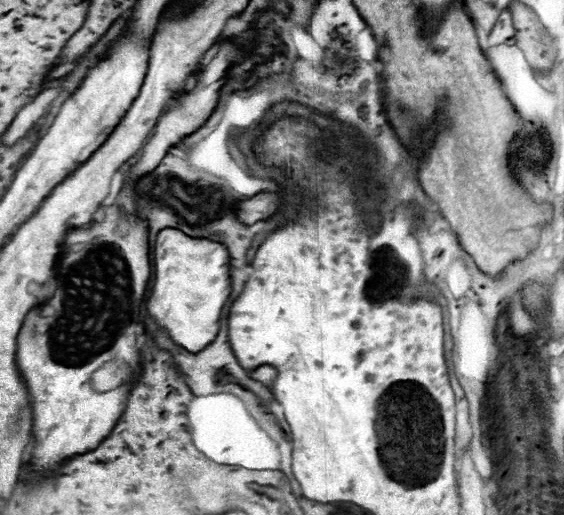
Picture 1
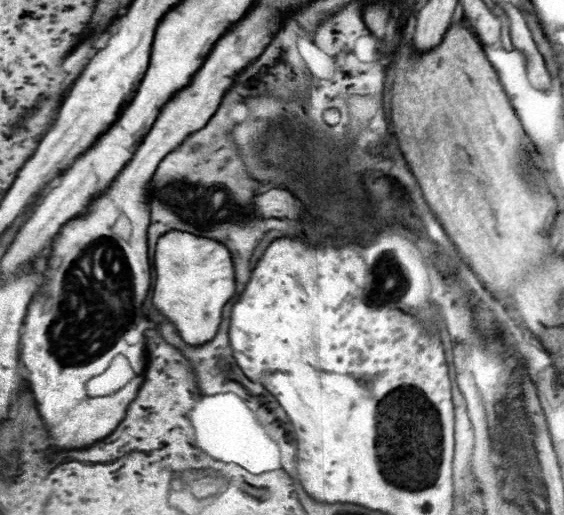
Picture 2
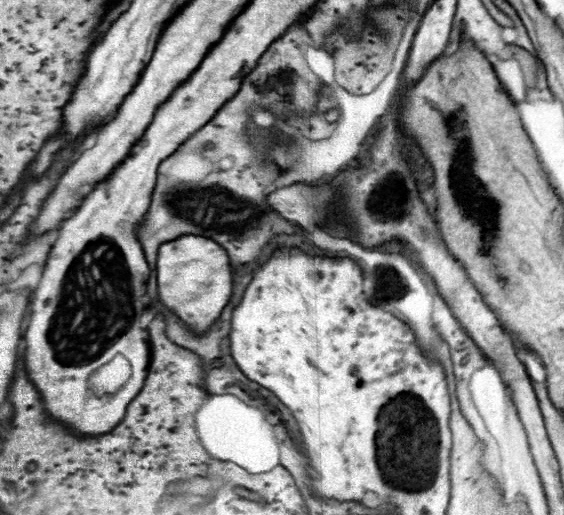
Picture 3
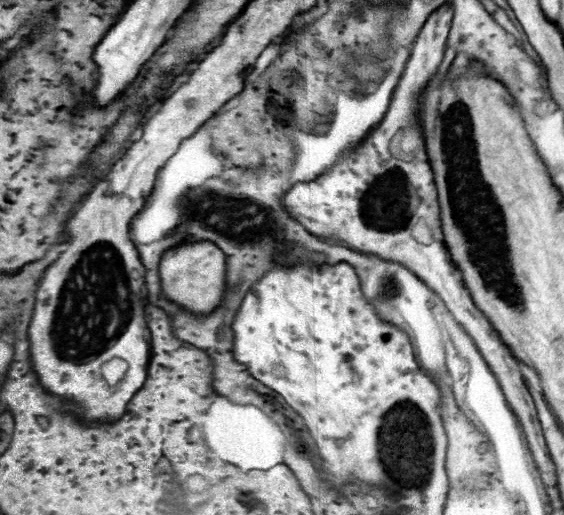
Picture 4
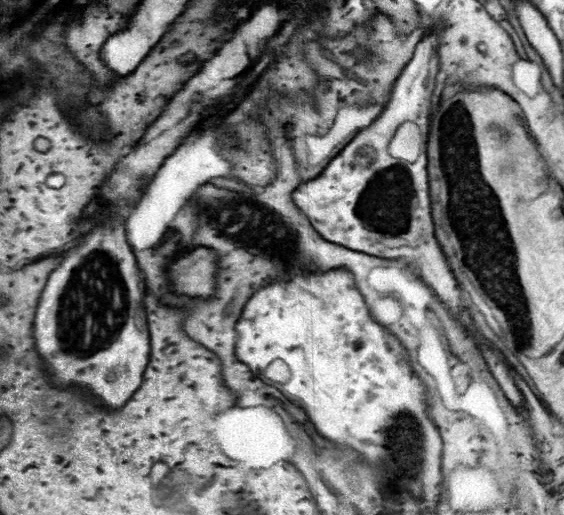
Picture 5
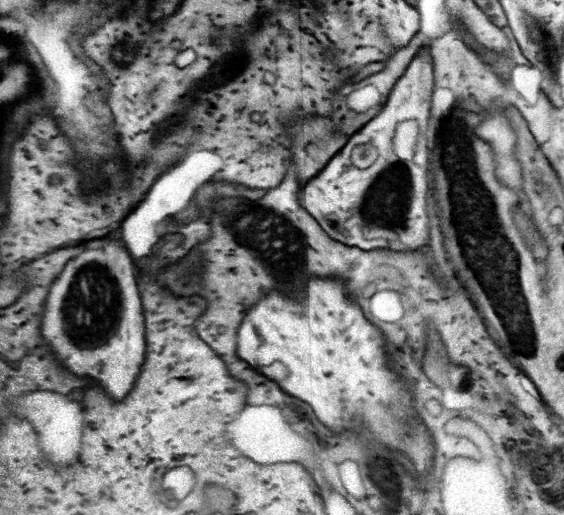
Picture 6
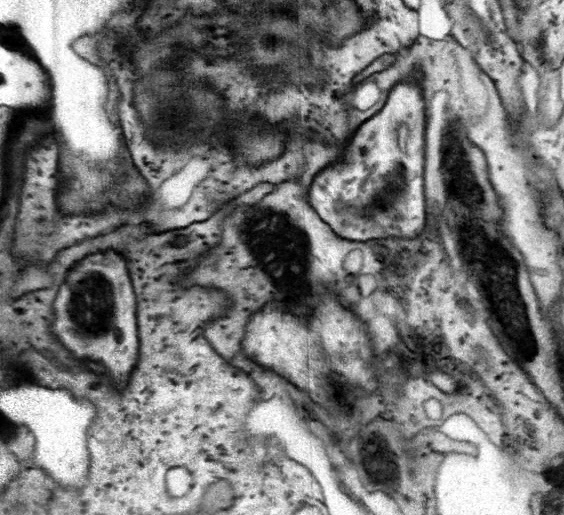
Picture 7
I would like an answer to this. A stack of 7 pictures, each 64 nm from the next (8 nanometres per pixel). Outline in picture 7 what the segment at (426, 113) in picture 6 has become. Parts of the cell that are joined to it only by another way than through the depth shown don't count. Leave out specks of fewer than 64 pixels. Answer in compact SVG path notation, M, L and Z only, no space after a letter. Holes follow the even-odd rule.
M400 82L390 90L382 110L356 130L344 160L316 174L308 202L336 234L350 240L414 238L422 232L426 222L424 102L416 82ZM402 124L408 126L406 152L398 146L398 128Z

